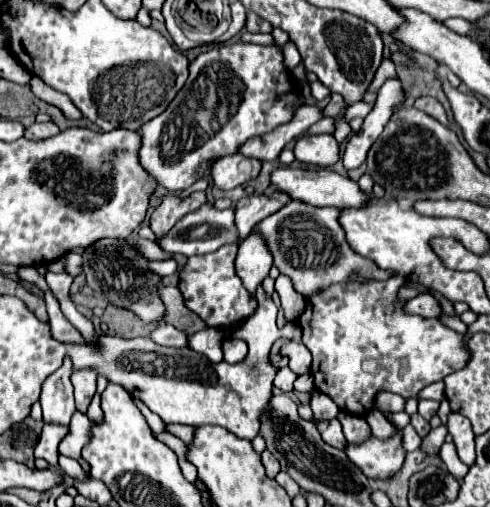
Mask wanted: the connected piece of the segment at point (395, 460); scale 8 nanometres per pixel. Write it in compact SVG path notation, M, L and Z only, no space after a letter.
M398 430L398 434L390 440L376 440L372 436L360 446L348 444L346 454L368 478L388 478L400 470L406 452L402 448L402 438Z

